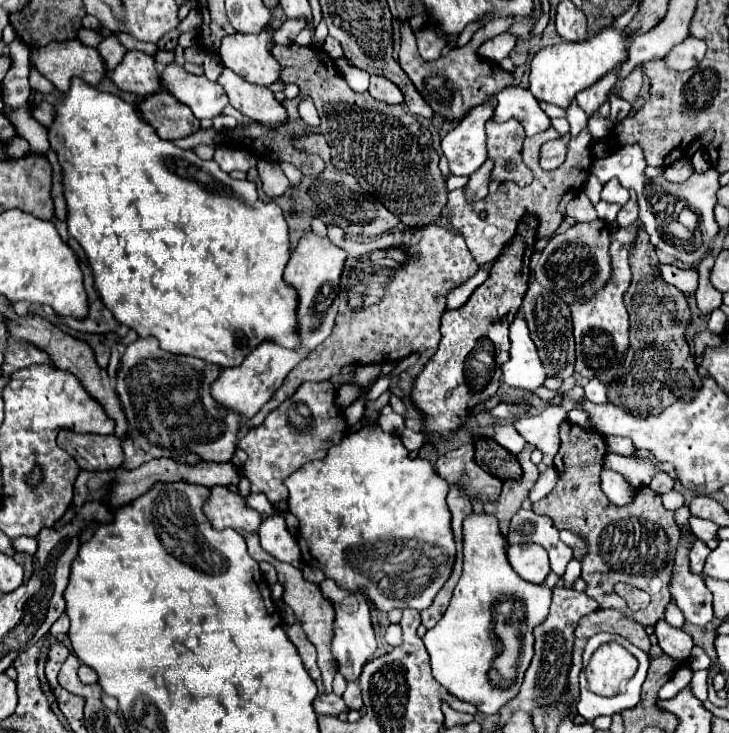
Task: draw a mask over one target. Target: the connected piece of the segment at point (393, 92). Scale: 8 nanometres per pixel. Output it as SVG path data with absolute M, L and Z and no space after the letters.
M371 75L371 87L369 87L369 93L371 97L375 97L377 101L383 101L387 105L399 105L403 103L403 93L401 89L387 81L385 77L377 77L377 75Z

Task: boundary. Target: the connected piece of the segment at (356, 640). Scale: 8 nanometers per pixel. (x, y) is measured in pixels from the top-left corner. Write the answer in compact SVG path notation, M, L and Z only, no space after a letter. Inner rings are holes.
M325 579L319 583L321 592L327 599L331 599L333 609L335 609L335 623L333 623L333 639L331 639L331 655L337 663L339 673L345 677L345 681L357 681L361 675L363 665L373 657L377 649L375 641L375 631L371 625L371 609L369 609L369 599L363 595L363 589L357 591L345 591L337 586L332 579ZM352 595L351 599L347 599ZM355 603L355 609L351 607Z

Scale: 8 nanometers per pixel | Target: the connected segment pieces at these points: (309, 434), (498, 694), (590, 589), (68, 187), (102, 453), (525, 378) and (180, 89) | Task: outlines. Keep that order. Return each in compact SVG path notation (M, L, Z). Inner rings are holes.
M331 381L303 383L287 401L273 409L259 427L253 427L241 441L239 447L249 455L243 465L243 475L251 481L251 491L265 493L271 503L287 499L283 479L309 461L323 459L331 445L339 443L347 433L347 423L341 409L333 405L335 387Z
M469 515L463 521L463 573L453 591L451 605L441 621L427 631L423 643L431 655L433 677L457 699L467 701L485 715L499 713L511 699L517 697L523 673L529 667L533 653L533 627L549 613L551 589L545 585L531 585L523 581L509 565L505 555L505 539L499 533L497 521L491 515ZM501 601L517 601L523 605L525 617L521 619L521 653L517 663L517 677L509 687L499 687L491 681L489 671L499 657L499 637L493 631L495 607Z
M567 419L561 421L561 447L555 455L559 481L545 499L533 503L533 511L547 515L557 529L575 529L589 539L589 555L581 563L581 577L587 583L585 593L595 597L601 609L613 607L623 615L631 615L631 619L641 625L653 625L663 619L665 605L671 599L667 591L667 573L671 573L671 569L667 567L671 565L671 557L677 549L679 527L673 511L667 511L661 505L661 495L649 487L639 489L629 507L615 507L607 501L600 487L603 457L607 452L604 442L604 437L593 429L581 427ZM619 581L647 591L651 595L649 607L633 613L625 601L619 601L613 591L613 585Z
M77 77L71 79L71 87L67 93L59 93L59 101L53 105L55 119L49 127L49 145L57 153L61 165L61 185L63 185L63 199L67 203L67 227L69 235L77 239L83 247L87 261L93 269L95 287L105 303L105 307L113 313L113 317L135 329L139 337L155 337L161 343L163 351L175 355L191 355L199 357L207 363L215 363L221 367L239 365L261 341L273 339L285 347L297 347L297 317L295 317L295 289L291 289L283 281L283 269L289 261L289 239L287 239L287 223L283 217L281 207L271 201L263 203L257 195L257 187L251 181L237 181L231 179L219 165L211 161L199 159L193 151L179 149L175 143L161 139L155 129L137 117L135 109L125 103L121 97L105 91L97 91L95 87L79 81Z
M63 429L59 431L57 443L79 463L81 469L87 471L117 469L123 463L121 439L115 435L81 435Z
M517 315L511 323L511 359L501 367L501 381L533 395L543 387L545 379L547 373L529 337L527 323Z
M175 63L163 69L161 81L173 97L193 111L197 119L215 119L227 105L227 93L219 83L213 83L207 77L191 75Z

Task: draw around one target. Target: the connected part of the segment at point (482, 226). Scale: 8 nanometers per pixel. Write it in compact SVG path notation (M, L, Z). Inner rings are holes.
M547 129L547 133L539 133L537 137L527 137L523 143L523 163L533 171L533 183L529 183L527 187L517 187L515 183L501 183L499 191L495 195L487 195L481 201L475 203L467 203L467 199L463 197L463 189L455 189L447 195L447 223L451 229L459 231L465 239L467 239L467 247L473 255L473 259L477 263L487 263L489 259L495 259L499 255L499 249L503 249L517 233L517 227L521 223L521 219L525 215L535 215L537 217L537 231L535 231L535 239L547 237L551 235L561 219L565 217L565 207L567 203L581 191L583 183L587 181L593 157L591 157L591 135L587 133L587 129L583 129L577 137L571 139L569 143L569 151L567 151L567 159L561 167L553 169L553 171L543 171L539 167L539 145L543 141L549 139L557 139L559 135L555 133L555 129Z

